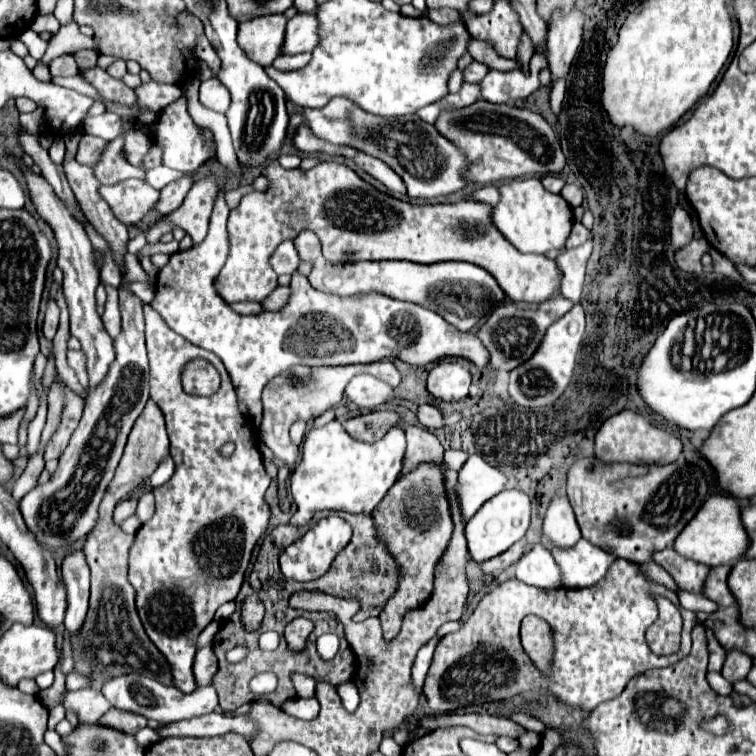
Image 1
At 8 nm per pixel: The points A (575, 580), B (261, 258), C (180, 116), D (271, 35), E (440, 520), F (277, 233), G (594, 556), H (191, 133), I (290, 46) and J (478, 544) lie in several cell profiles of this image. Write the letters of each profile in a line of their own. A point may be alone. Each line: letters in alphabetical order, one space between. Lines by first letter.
A G
B F
C H
D
E
I
J

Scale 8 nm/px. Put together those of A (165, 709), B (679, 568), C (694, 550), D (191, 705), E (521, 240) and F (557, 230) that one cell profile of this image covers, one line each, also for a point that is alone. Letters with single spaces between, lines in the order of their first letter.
A D
B
C
E F

